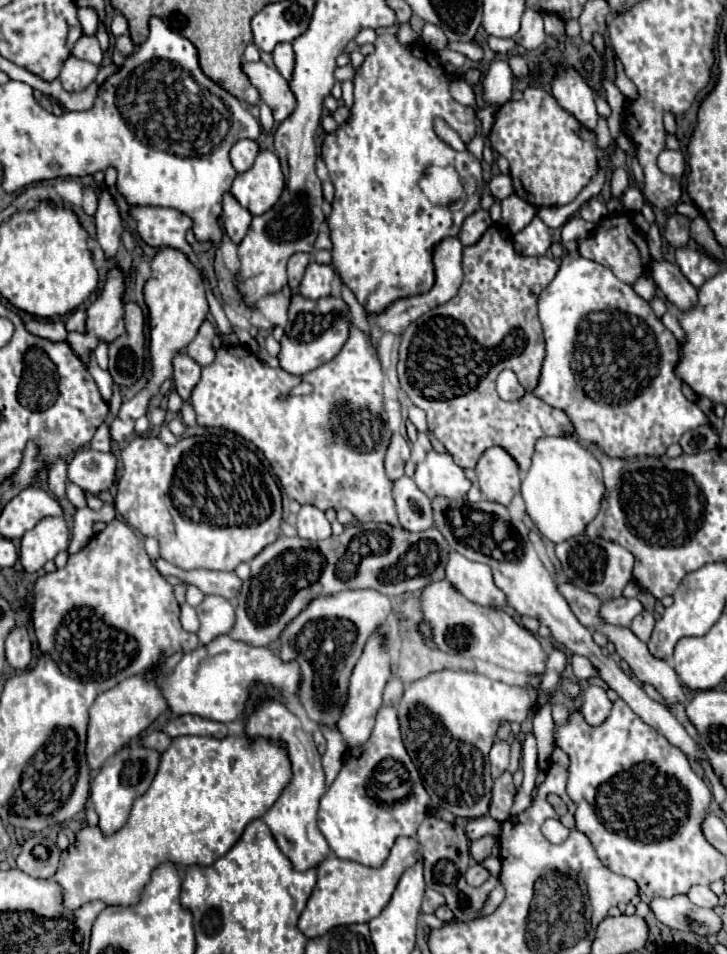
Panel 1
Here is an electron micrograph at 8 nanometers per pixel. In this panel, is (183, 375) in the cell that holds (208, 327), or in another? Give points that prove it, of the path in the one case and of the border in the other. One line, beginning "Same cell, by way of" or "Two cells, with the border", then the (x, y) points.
Two cells, with the border (184, 350), (185, 353), (188, 353), (188, 356), (196, 360), (196, 362), (198, 362), (198, 364), (200, 364), (201, 367)

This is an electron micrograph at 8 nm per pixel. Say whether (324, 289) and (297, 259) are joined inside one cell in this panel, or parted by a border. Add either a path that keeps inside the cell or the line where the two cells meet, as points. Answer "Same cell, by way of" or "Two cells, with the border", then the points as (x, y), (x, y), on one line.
Two cells, with the border (298, 292), (302, 278), (304, 277), (305, 271), (307, 270), (308, 264), (314, 258)

